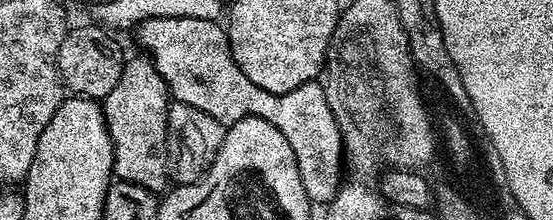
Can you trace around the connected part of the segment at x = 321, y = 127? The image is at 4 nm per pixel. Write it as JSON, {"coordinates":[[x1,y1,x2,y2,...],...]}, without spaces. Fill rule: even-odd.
{"coordinates":[[152,17,138,24,136,34,143,47,139,48,156,65,160,77,164,77,173,102,192,105,192,109,216,117,223,125,249,115,276,125,288,145,292,145,292,153,296,153,300,181,304,181,304,193,308,193,311,204,328,204,344,180,344,152,340,129,332,117,332,109,328,109,328,97,321,82,305,83,283,95,273,95,252,85,240,73,230,52,227,28,220,24,200,17]]}

